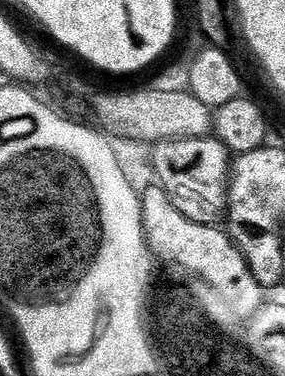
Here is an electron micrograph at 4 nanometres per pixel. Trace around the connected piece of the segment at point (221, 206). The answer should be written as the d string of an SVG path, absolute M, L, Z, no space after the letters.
M214 136L177 138L153 147L157 185L166 191L175 208L191 222L213 223L213 218L227 213L228 178L222 174L222 147Z

